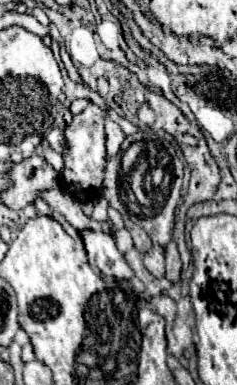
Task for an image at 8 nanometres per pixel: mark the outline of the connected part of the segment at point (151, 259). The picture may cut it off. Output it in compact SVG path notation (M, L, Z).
M150 248L150 252L144 254L144 266L152 276L164 278L164 252L160 248Z

